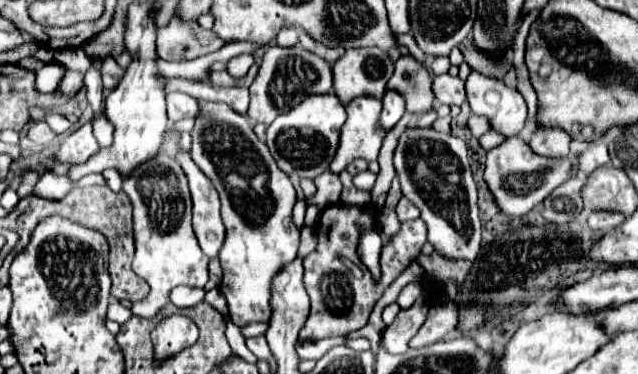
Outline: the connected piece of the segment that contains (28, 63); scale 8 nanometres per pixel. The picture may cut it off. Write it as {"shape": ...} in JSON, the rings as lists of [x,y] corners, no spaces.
{"shape":[[[27,57],[27,58],[22,59],[19,62],[19,65],[22,68],[28,69],[29,71],[34,71],[34,73],[37,73],[40,69],[42,69],[42,67],[44,67],[48,64],[58,64],[59,66],[66,69],[65,66],[62,63],[60,63],[59,61],[57,61],[54,58],[52,60],[43,62],[43,61],[39,61],[39,60]]]}

